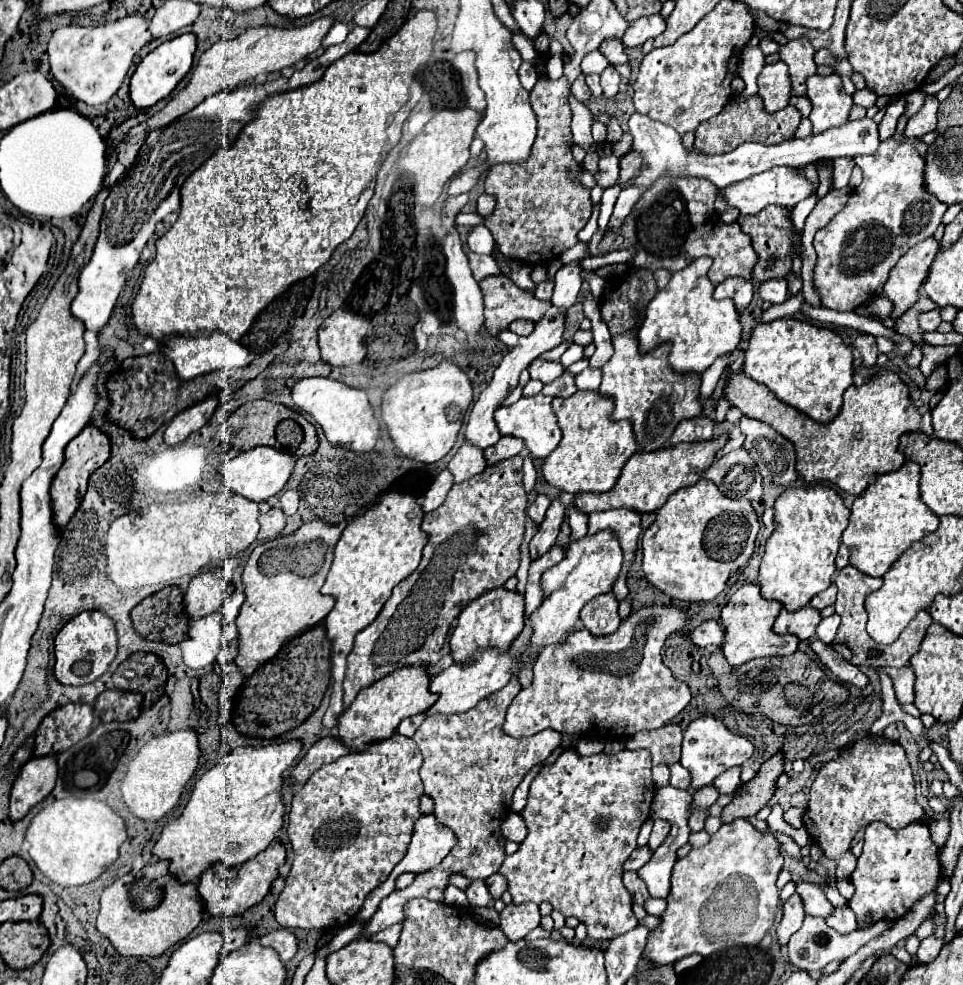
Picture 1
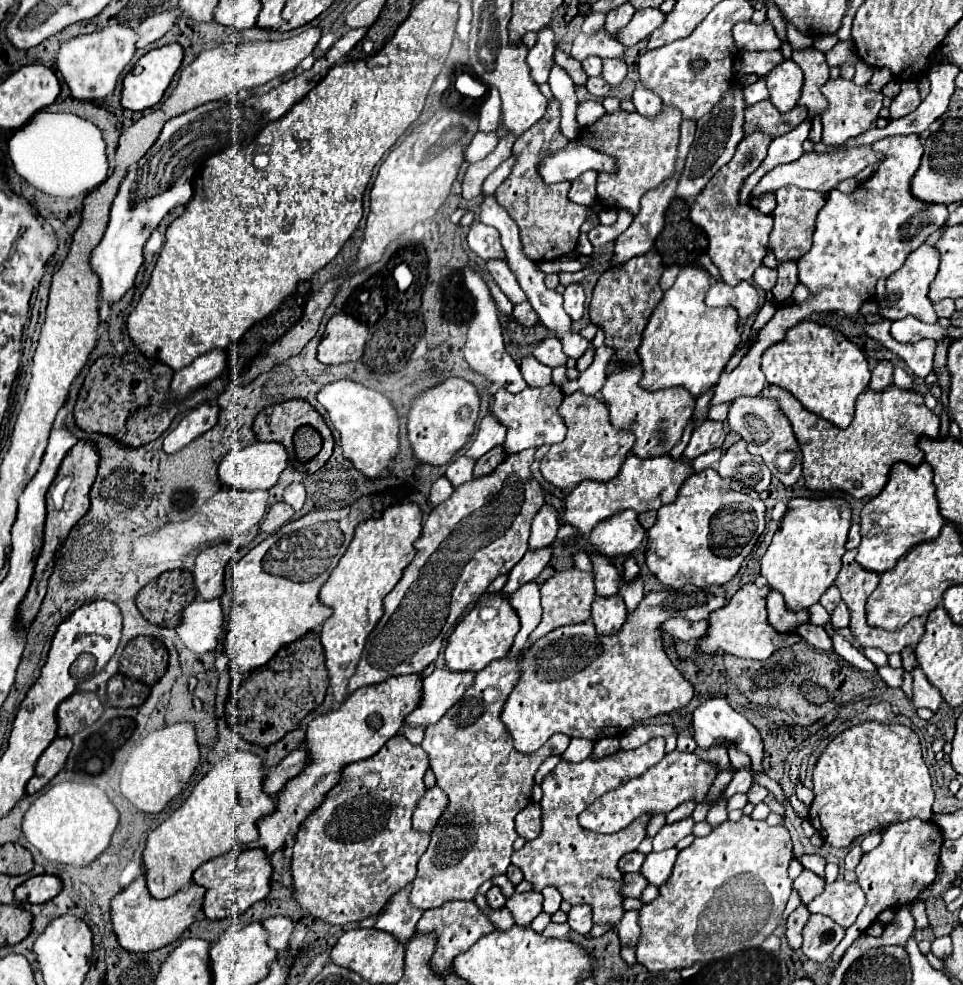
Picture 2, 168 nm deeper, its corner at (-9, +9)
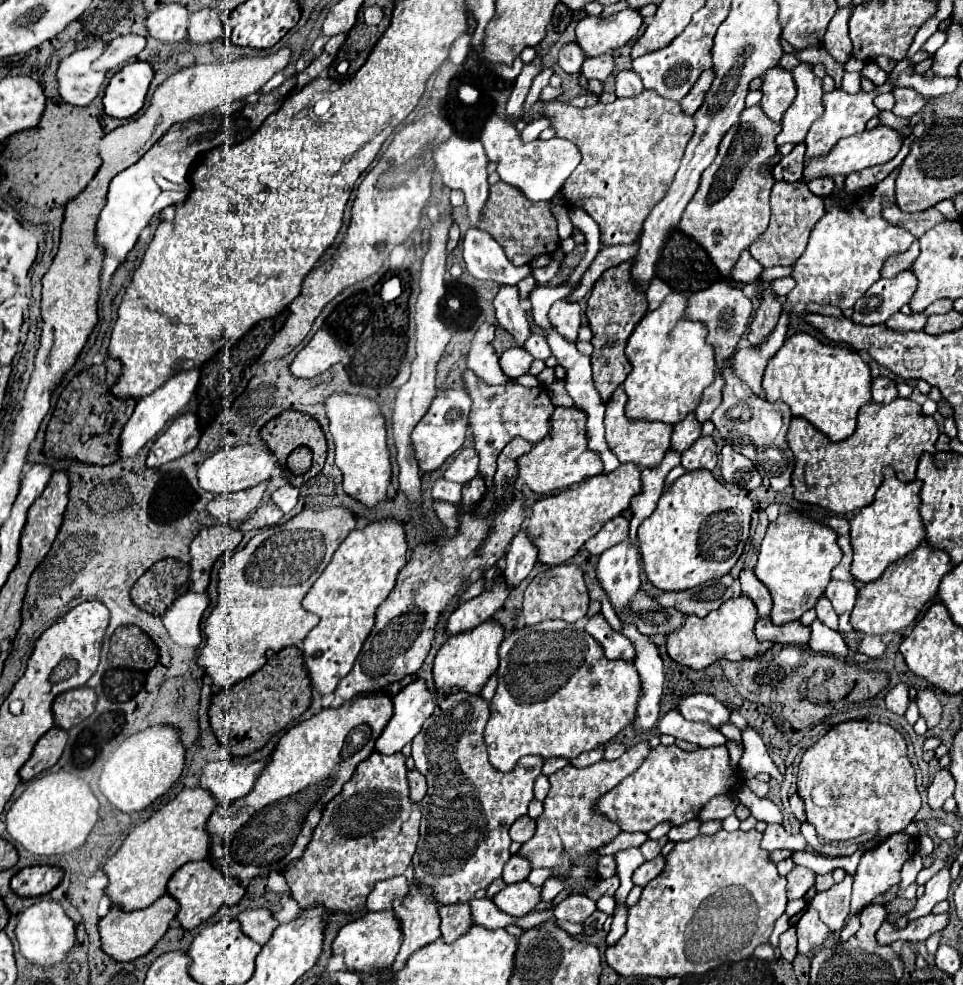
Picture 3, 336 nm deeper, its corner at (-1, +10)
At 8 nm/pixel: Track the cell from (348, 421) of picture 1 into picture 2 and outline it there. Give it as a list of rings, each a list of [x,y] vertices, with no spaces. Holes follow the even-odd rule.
[[[336,381],[326,385],[320,393],[318,393],[318,403],[328,411],[328,417],[332,421],[332,425],[340,431],[340,441],[342,441],[342,449],[344,449],[344,457],[348,461],[352,461],[352,465],[368,479],[378,481],[382,475],[386,475],[390,461],[396,457],[398,453],[398,415],[396,409],[392,407],[392,403],[378,391],[364,387],[360,383],[354,381]]]

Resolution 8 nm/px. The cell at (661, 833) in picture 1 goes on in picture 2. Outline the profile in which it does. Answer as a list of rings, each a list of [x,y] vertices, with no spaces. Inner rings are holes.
[[[688,817],[676,825],[664,825],[660,829],[660,833],[652,839],[654,841],[654,851],[664,851],[668,847],[674,847],[680,839],[684,839],[686,835],[692,833],[692,827],[694,827],[694,819]]]

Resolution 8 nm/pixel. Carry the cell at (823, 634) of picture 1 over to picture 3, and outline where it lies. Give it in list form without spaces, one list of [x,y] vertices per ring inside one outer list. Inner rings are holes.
[[[832,580],[826,588],[826,596],[832,602],[832,608],[836,610],[838,616],[844,612],[852,612],[854,602],[856,602],[856,592],[858,592],[858,588],[852,582]]]

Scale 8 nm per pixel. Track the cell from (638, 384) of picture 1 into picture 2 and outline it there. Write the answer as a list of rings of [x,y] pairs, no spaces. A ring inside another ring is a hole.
[[[618,367],[602,387],[602,399],[610,411],[610,423],[616,429],[630,429],[636,435],[636,443],[632,447],[632,455],[636,457],[660,457],[668,455],[668,451],[680,441],[684,427],[688,425],[694,399],[682,387],[662,389],[662,391],[646,391],[640,387],[642,371],[638,367]]]

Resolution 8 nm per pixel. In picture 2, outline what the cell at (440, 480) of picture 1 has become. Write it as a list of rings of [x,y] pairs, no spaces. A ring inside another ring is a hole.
[[[440,477],[434,485],[432,485],[432,489],[430,489],[430,501],[434,503],[434,505],[440,505],[442,501],[446,501],[450,495],[452,495],[452,485],[448,483],[448,479],[446,477]]]

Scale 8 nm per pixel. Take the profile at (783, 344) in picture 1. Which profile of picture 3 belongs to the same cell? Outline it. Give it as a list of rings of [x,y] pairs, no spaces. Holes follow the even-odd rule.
[[[796,332],[784,340],[778,354],[768,362],[762,388],[770,402],[786,402],[794,416],[806,418],[822,434],[838,442],[854,432],[860,406],[872,400],[870,380],[870,368],[858,352],[824,344],[806,332]]]

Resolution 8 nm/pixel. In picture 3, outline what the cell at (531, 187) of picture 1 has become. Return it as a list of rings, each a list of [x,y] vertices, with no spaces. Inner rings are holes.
[[[506,182],[490,186],[490,198],[484,208],[484,220],[478,226],[492,234],[498,244],[504,248],[506,256],[514,266],[530,264],[532,258],[542,254],[554,254],[560,248],[560,238],[556,232],[556,216],[552,214],[552,202],[532,202]]]

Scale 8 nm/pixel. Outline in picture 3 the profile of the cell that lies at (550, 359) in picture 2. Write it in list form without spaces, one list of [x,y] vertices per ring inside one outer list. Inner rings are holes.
[[[532,334],[528,338],[528,342],[524,342],[524,350],[528,350],[538,360],[546,360],[546,358],[552,356],[550,346],[548,346],[548,342],[546,342],[546,338],[542,334]]]

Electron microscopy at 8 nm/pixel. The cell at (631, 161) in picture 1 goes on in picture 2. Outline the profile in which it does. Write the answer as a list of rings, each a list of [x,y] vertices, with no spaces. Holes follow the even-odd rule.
[[[664,105],[654,117],[642,117],[636,111],[614,111],[604,113],[596,123],[580,131],[584,143],[592,149],[614,157],[614,173],[598,171],[596,199],[604,209],[626,209],[632,215],[640,211],[640,199],[646,191],[656,189],[660,183],[676,173],[676,157],[680,143],[680,123],[682,115],[672,105]]]

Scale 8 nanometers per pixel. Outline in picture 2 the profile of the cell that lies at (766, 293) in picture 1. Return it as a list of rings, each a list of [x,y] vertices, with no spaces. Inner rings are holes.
[[[760,265],[760,267],[754,271],[752,281],[754,281],[758,287],[762,287],[764,291],[770,291],[770,289],[776,285],[776,271],[770,269],[770,267],[766,267],[766,265]]]

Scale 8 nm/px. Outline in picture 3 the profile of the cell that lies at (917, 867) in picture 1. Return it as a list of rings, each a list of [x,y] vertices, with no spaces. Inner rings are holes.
[[[896,832],[896,834],[890,834],[884,842],[880,842],[878,846],[874,846],[872,850],[868,850],[862,856],[862,860],[858,864],[858,870],[854,874],[854,892],[852,892],[850,918],[858,916],[862,912],[862,908],[866,908],[868,904],[874,902],[874,898],[878,898],[888,888],[892,888],[900,882],[900,870],[902,870],[904,862],[908,862],[916,854],[916,848],[918,848],[918,838],[908,836],[906,832]]]

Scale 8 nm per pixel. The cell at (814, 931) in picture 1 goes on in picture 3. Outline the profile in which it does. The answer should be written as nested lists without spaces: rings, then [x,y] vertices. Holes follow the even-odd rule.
[[[808,908],[802,914],[796,928],[798,928],[798,952],[800,954],[812,954],[830,936],[828,926],[820,920],[820,916],[814,908]]]

